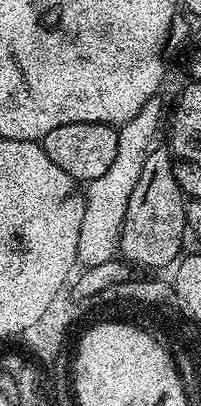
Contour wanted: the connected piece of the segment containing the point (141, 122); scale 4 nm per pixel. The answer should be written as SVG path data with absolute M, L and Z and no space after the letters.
M159 102L146 104L134 116L130 123L121 123L118 130L118 153L114 156L114 165L102 173L95 181L87 184L84 191L84 212L82 229L78 233L78 253L76 261L81 268L100 265L102 262L117 258L120 250L120 234L126 217L126 205L130 205L130 193L142 174L142 165L146 165L148 152L157 142L156 130L160 127Z

